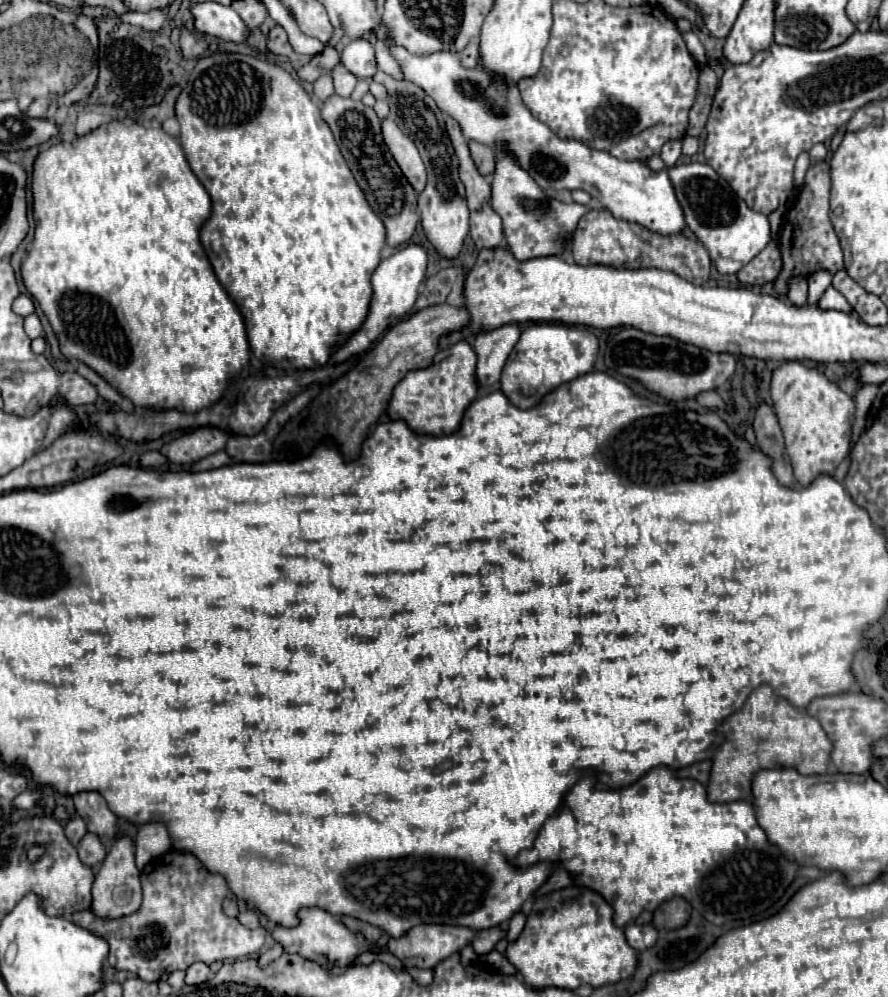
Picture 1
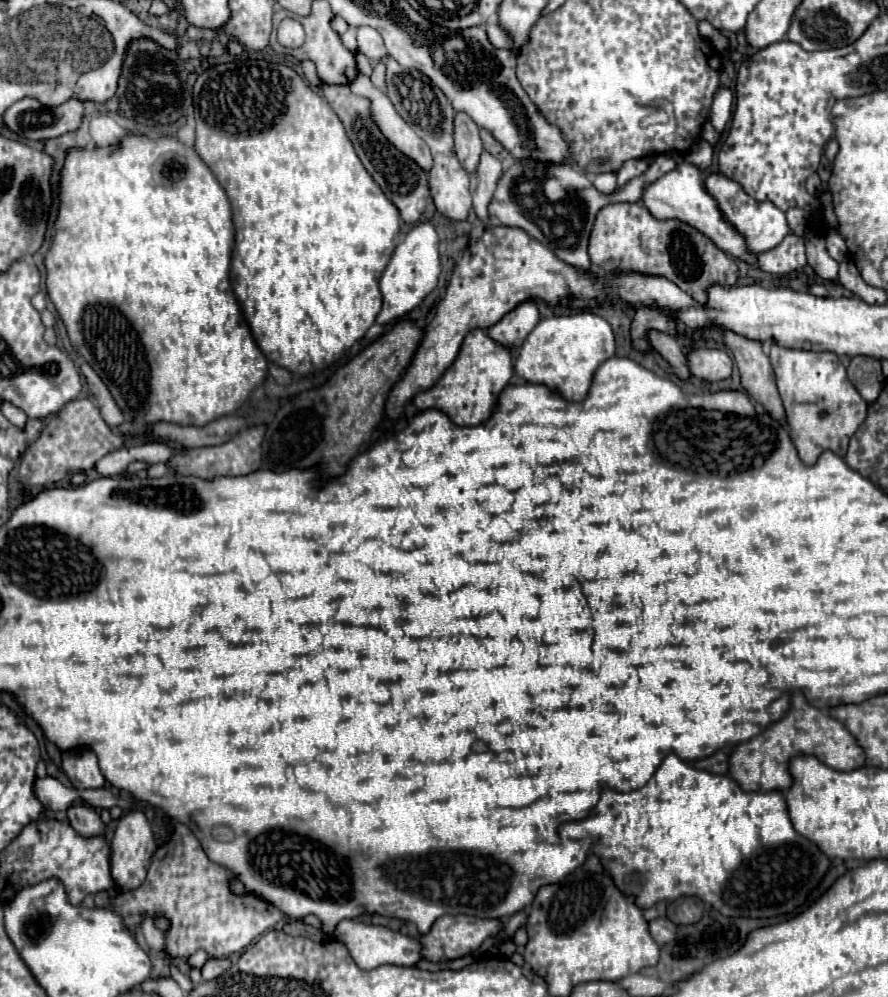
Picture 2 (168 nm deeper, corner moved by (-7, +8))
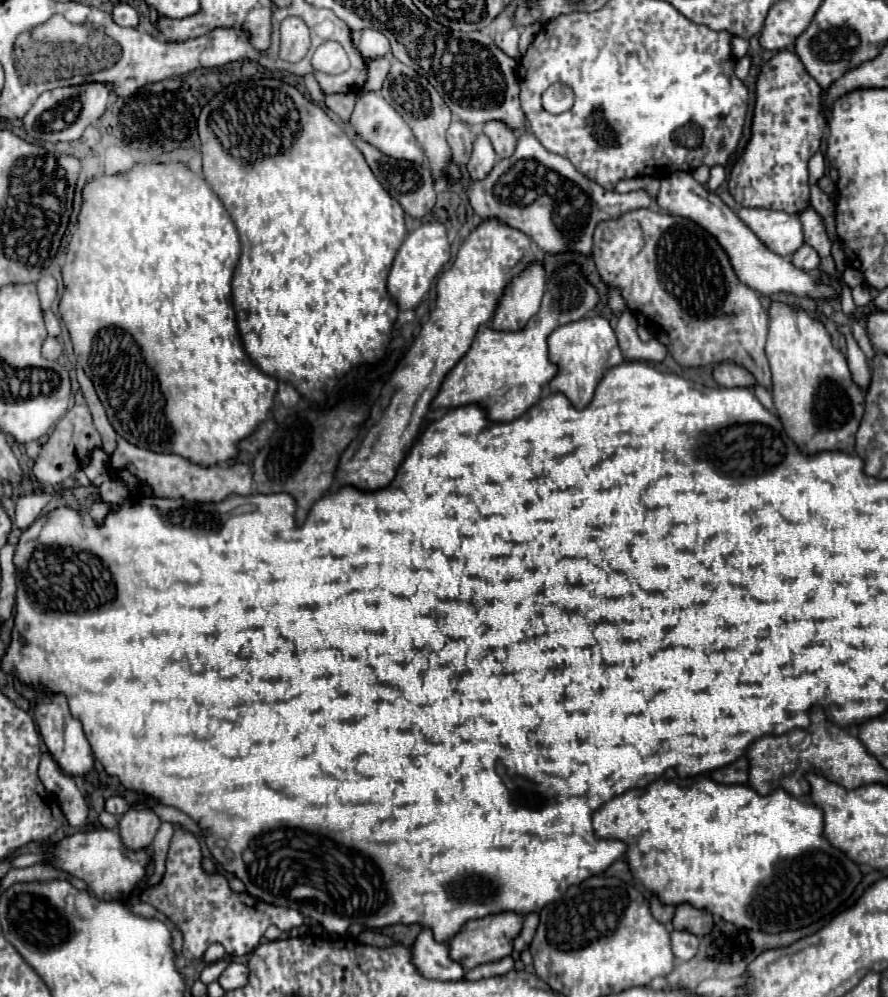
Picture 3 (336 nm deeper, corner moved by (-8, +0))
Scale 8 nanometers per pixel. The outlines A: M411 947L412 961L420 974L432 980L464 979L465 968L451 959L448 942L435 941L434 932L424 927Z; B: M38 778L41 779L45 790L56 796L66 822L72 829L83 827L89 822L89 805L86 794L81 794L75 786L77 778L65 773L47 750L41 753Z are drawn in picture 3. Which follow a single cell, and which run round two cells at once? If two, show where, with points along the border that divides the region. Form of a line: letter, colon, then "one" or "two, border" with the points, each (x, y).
A: one
B: one

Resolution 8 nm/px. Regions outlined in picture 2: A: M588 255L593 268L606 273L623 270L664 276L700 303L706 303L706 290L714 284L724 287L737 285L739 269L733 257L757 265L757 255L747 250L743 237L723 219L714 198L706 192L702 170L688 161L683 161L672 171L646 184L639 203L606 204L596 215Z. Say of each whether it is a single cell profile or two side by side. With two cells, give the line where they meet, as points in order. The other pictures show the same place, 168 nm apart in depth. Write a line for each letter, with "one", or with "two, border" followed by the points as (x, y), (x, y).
A: two, border (639, 203), (658, 219), (675, 218), (690, 224), (709, 237), (732, 257)

